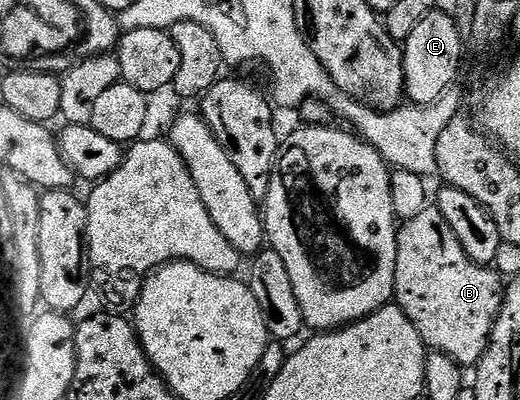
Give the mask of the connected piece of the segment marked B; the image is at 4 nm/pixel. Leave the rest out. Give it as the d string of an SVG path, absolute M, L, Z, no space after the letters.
M427 207L399 228L394 295L396 304L412 319L416 331L420 331L427 350L448 355L460 366L474 367L489 345L490 333L502 309L504 281L493 268L476 265L468 259L464 247L460 247L460 239L444 223L444 215L440 215L437 207Z

